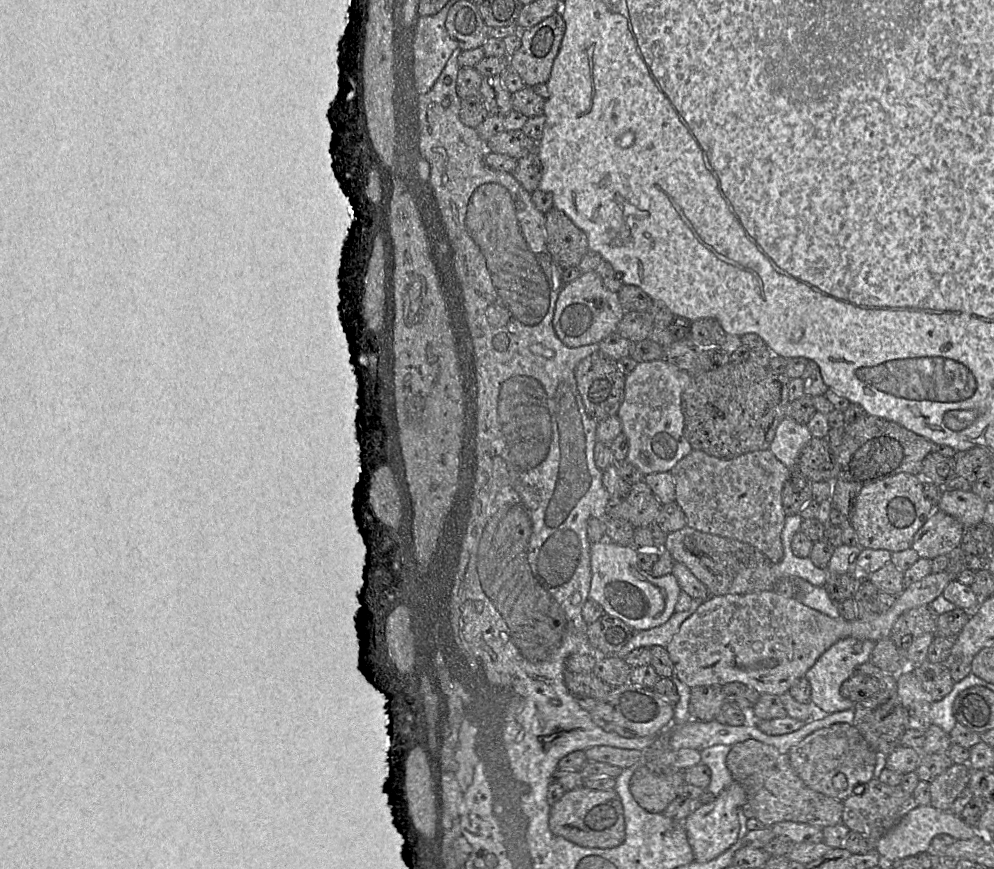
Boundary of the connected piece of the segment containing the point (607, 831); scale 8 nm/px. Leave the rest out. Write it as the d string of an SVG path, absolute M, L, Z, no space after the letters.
M584 786L566 791L550 806L549 828L557 836L586 848L610 849L625 840L625 818L621 799L617 792L592 790Z

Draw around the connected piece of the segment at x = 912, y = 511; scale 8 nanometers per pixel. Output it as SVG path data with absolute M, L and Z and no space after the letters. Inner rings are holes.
M902 472L863 484L856 499L850 524L861 548L887 550L891 553L912 547L914 536L934 512L935 505L924 494L920 475Z

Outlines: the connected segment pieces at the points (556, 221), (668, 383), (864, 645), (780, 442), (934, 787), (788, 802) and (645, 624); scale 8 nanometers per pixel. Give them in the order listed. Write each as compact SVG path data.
M554 207L545 217L547 248L552 258L563 269L578 267L589 250L586 234Z
M662 358L639 362L626 376L625 398L618 417L622 423L622 432L629 440L627 460L644 475L670 472L692 451L684 436L682 410L682 394L689 385L691 375Z
M845 637L829 647L806 672L806 678L811 685L810 703L815 712L820 714L832 714L854 707L853 702L844 698L840 693L842 683L857 672L857 667L865 662L871 661L871 652L875 646L872 640Z
M785 417L776 429L769 450L786 467L796 470L800 452L812 437L807 424L798 423L791 417Z
M953 763L948 769L930 781L930 804L941 810L951 810L952 804L968 786L970 767Z
M754 739L731 746L726 757L726 766L733 781L745 790L747 805L764 827L790 821L805 823L818 828L841 822L843 801L823 795L810 789L794 772L788 754L780 753L774 746Z
M612 541L592 543L590 549L592 581L589 598L599 603L604 612L642 631L664 624L675 612L681 593L673 574L653 577L638 566L638 550Z

